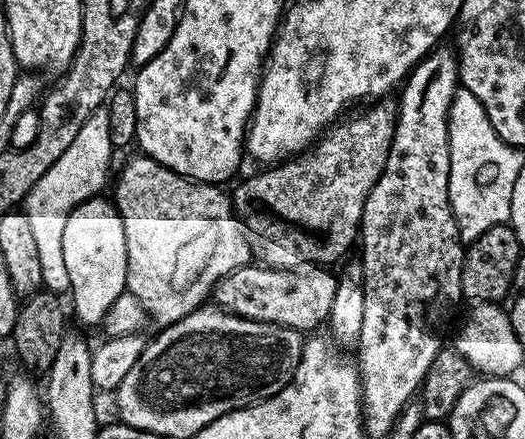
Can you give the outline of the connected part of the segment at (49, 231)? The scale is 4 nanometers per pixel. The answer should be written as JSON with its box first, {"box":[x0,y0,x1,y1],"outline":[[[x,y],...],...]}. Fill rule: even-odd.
{"box":[26,107,112,295],"outline":[[[101,107],[82,123],[82,131],[74,138],[74,143],[66,147],[66,152],[58,158],[58,163],[34,183],[26,198],[26,212],[34,239],[38,242],[38,259],[42,259],[42,279],[44,289],[49,293],[64,295],[69,292],[70,278],[62,259],[62,231],[72,209],[86,200],[103,194],[104,184],[109,184],[108,164],[112,161],[112,121],[107,108]],[[28,205],[28,206],[27,206]]]}

